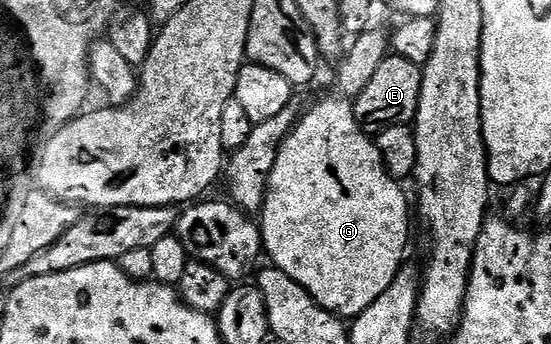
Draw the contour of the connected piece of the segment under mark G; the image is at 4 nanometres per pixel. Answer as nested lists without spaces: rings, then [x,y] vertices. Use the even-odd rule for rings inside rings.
[[[329,96],[326,100],[319,101],[314,108],[306,107],[297,125],[289,131],[288,138],[281,144],[279,154],[275,158],[275,166],[269,175],[269,189],[265,191],[265,205],[262,206],[259,213],[264,255],[273,259],[270,260],[272,267],[283,270],[283,274],[299,282],[299,286],[303,286],[303,290],[311,294],[316,304],[323,306],[329,312],[334,312],[336,316],[356,318],[359,314],[363,314],[363,310],[367,310],[367,306],[371,306],[371,302],[375,302],[375,298],[379,298],[379,294],[383,294],[383,290],[387,290],[387,286],[391,286],[395,274],[406,259],[405,243],[409,240],[409,204],[411,208],[411,200],[410,197],[409,200],[405,197],[405,192],[401,187],[402,185],[388,172],[384,158],[376,143],[371,139],[370,133],[359,126],[353,113],[352,99],[344,100],[341,96]]]

